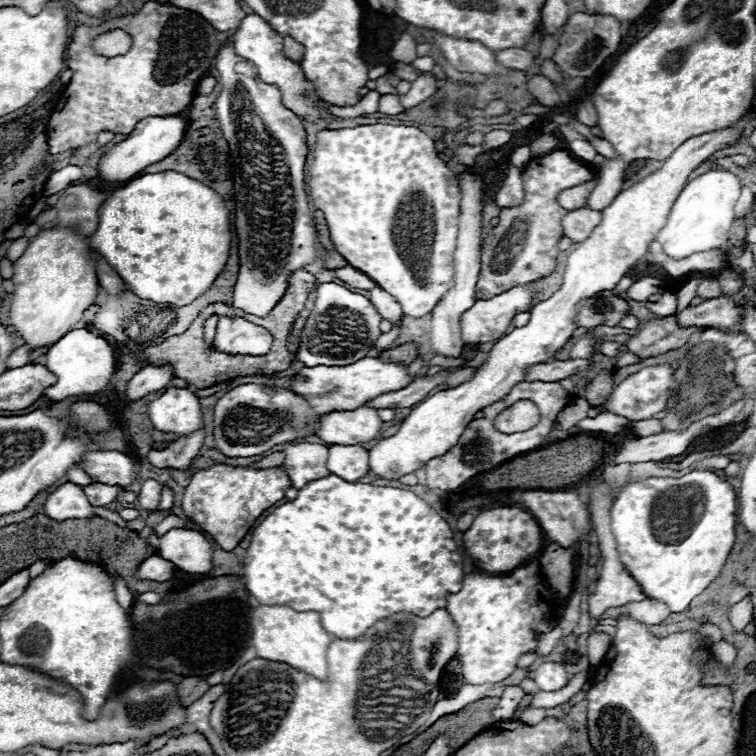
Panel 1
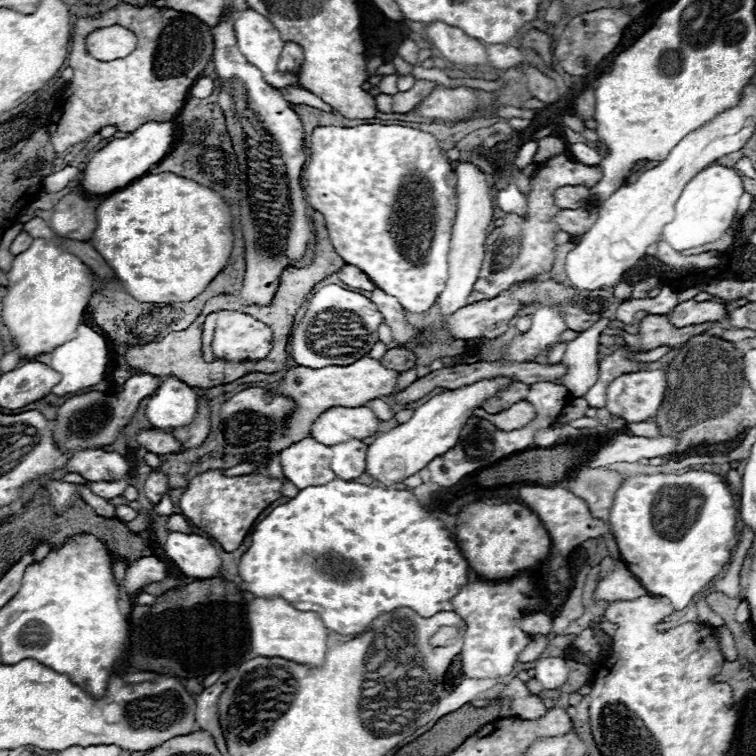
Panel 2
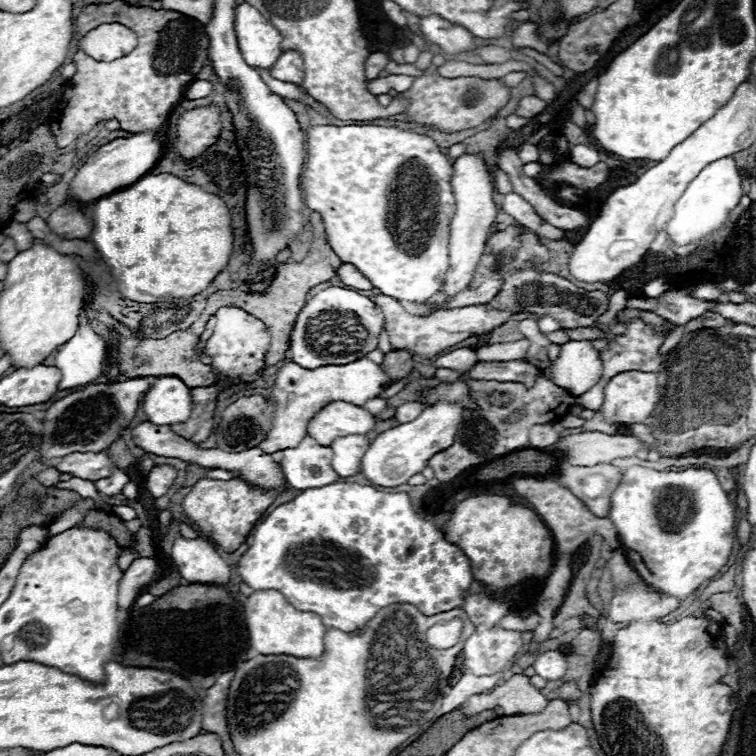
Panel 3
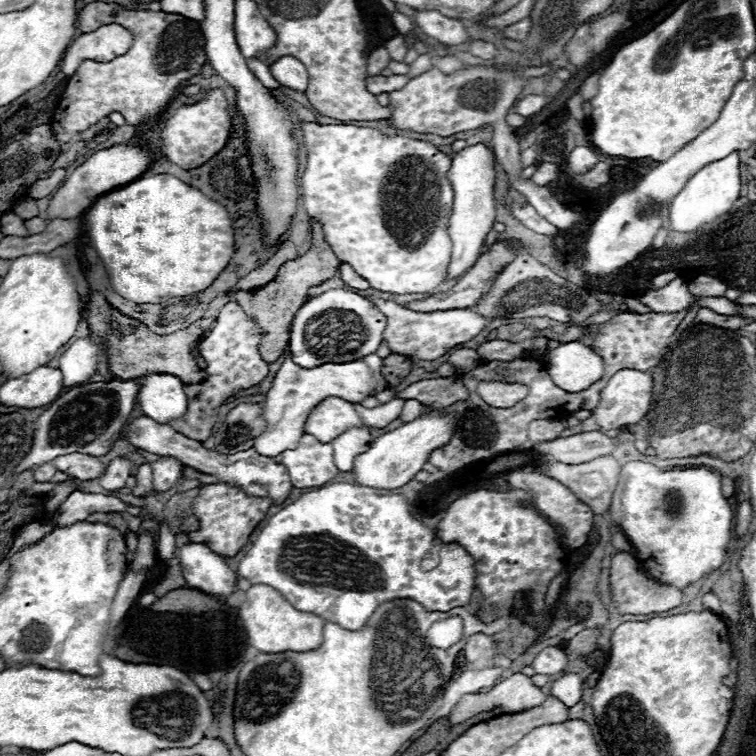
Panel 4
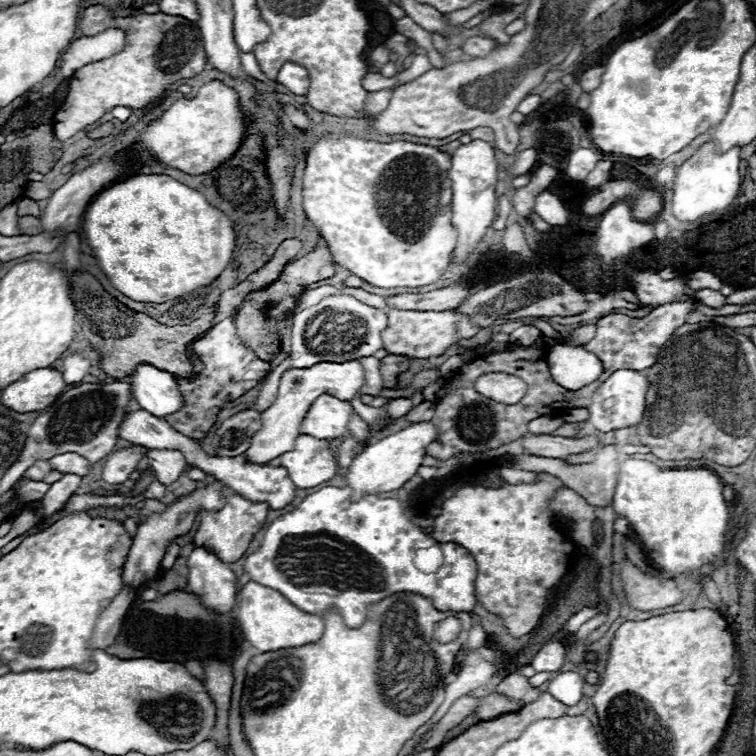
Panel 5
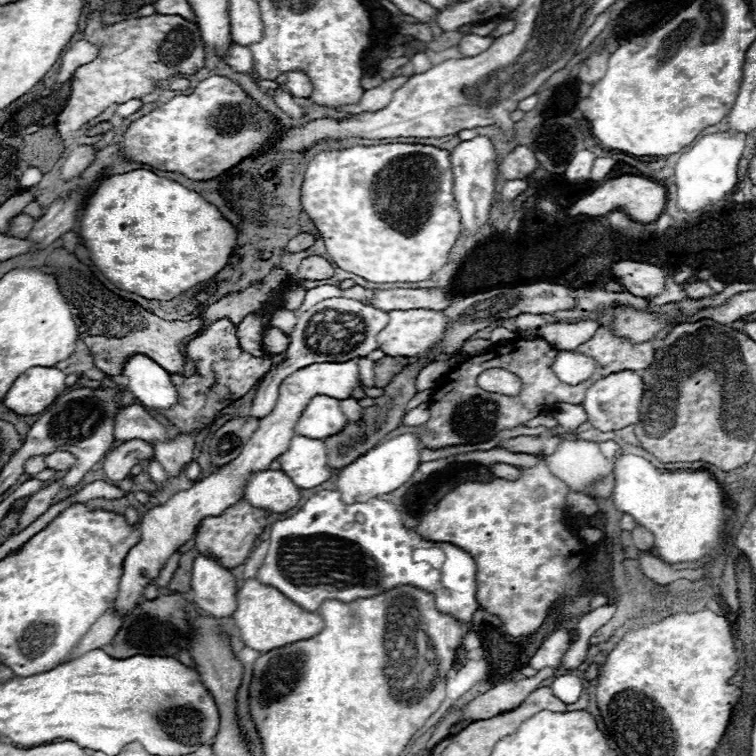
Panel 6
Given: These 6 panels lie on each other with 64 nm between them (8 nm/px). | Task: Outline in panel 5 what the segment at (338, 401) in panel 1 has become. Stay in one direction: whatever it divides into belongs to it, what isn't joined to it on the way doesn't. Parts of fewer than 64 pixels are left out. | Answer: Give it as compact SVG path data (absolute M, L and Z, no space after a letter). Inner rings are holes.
M350 360L344 364L338 362L320 362L310 368L294 368L284 372L274 404L262 412L262 428L250 440L250 448L244 452L244 458L252 464L268 464L272 458L294 448L296 436L300 436L300 422L306 416L308 408L320 394L330 394L338 400L352 400L364 382L364 370L358 360Z

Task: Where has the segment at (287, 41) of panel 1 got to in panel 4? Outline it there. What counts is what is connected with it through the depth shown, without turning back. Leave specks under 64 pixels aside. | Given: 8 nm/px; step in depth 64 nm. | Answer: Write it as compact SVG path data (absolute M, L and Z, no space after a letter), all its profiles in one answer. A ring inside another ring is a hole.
M284 56L280 58L272 68L270 68L272 76L286 88L292 88L296 92L306 92L308 86L308 72L304 68L304 64L292 56Z

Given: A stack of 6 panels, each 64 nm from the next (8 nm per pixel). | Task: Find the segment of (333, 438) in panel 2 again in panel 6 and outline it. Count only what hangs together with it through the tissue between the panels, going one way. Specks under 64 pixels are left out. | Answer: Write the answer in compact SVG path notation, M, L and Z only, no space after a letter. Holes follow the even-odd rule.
M316 394L300 414L294 430L296 434L302 434L314 440L324 440L332 436L332 432L340 432L344 424L346 424L346 416L338 400L326 394Z

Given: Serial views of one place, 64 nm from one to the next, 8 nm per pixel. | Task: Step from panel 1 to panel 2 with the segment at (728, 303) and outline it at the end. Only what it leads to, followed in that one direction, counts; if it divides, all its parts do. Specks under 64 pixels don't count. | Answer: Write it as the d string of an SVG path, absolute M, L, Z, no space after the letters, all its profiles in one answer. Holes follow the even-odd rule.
M686 300L686 302L678 302L676 308L666 316L676 328L684 328L688 324L700 324L700 322L722 322L726 320L726 306L712 300L706 302Z

